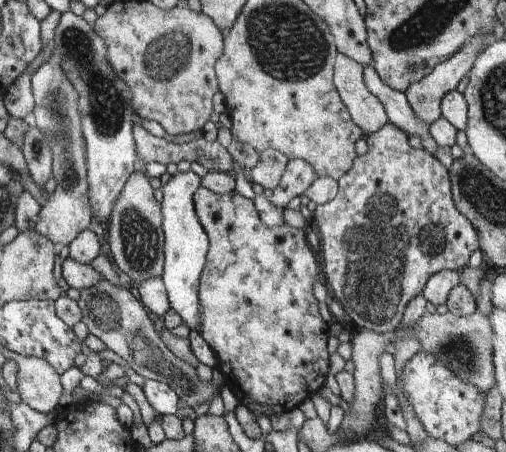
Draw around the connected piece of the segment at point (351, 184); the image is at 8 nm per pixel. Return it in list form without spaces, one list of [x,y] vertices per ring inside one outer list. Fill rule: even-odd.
[[[388,122],[381,130],[378,130],[373,133],[372,136],[366,138],[366,141],[368,144],[368,151],[364,155],[357,156],[357,159],[352,166],[352,170],[338,180],[340,192],[336,198],[328,203],[316,206],[311,226],[322,234],[321,250],[323,250],[325,271],[323,281],[328,282],[329,286],[331,286],[331,290],[333,290],[332,293],[335,294],[349,318],[349,323],[354,325],[357,329],[369,329],[376,333],[386,333],[397,331],[400,328],[407,303],[414,296],[423,292],[426,282],[432,274],[445,269],[461,272],[467,267],[467,262],[469,262],[471,254],[480,248],[480,244],[475,227],[455,206],[448,169],[445,168],[438,159],[424,148],[415,149],[411,147],[407,134],[403,134],[403,132],[401,132],[399,128],[393,126],[391,122]]]

